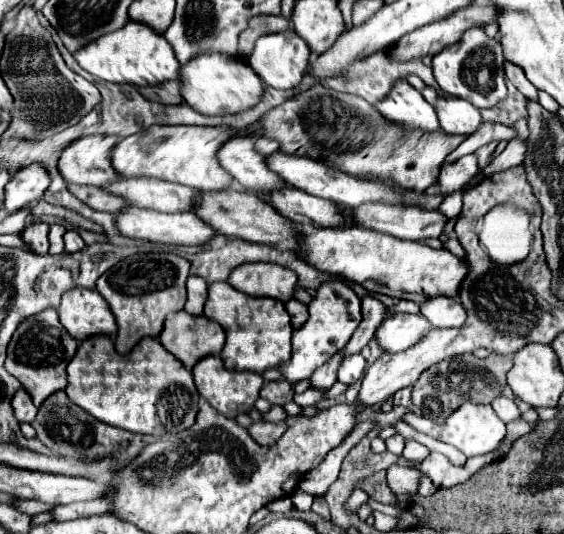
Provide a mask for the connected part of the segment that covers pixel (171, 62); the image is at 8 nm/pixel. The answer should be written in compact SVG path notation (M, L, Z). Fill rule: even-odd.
M130 20L124 28L114 30L98 40L86 44L86 48L74 52L76 62L92 76L112 84L134 84L134 86L156 86L180 76L180 64L168 44L168 40L152 32L146 24Z

